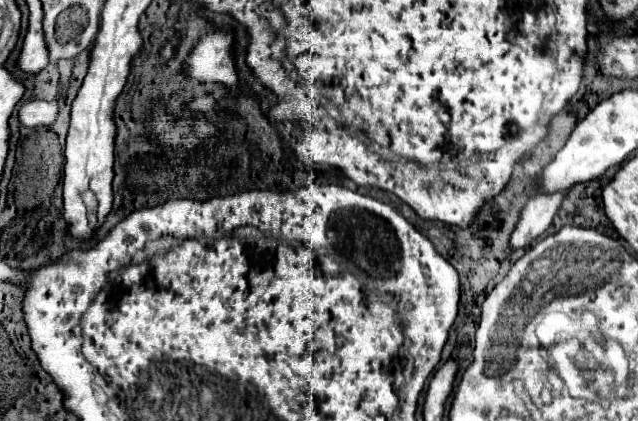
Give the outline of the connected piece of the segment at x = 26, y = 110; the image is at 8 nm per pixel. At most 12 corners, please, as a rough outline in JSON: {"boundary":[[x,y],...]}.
{"boundary":[[26,102],[18,110],[22,126],[42,126],[56,120],[56,102]]}

